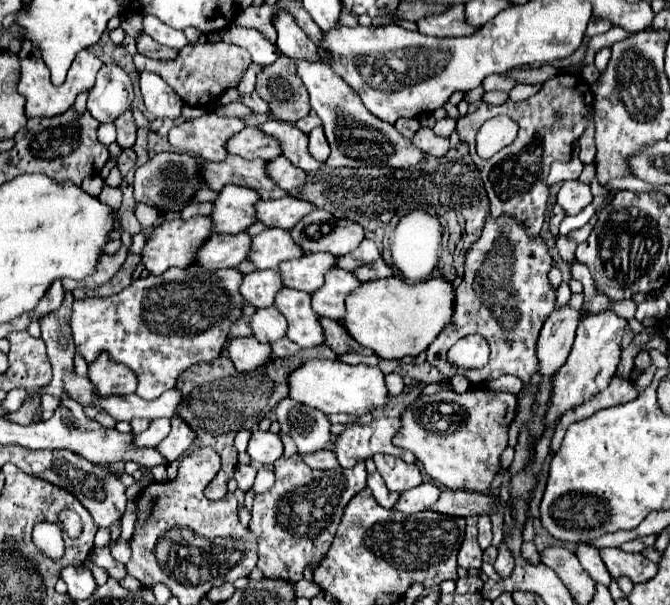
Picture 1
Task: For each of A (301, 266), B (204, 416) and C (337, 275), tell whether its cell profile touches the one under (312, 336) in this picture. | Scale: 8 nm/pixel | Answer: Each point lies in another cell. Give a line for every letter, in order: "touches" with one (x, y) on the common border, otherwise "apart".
A: touches (296, 289)
B: touches (312, 346)
C: touches (311, 307)

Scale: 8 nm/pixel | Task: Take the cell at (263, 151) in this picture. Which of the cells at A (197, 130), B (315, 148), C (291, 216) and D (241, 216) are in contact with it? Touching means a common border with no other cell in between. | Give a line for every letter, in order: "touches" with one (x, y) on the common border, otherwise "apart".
A: touches (230, 138)
B: apart
C: apart
D: apart

